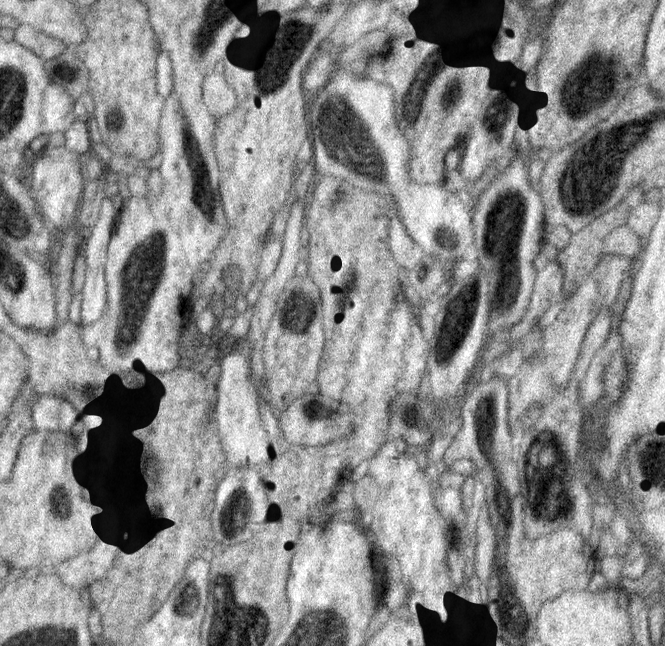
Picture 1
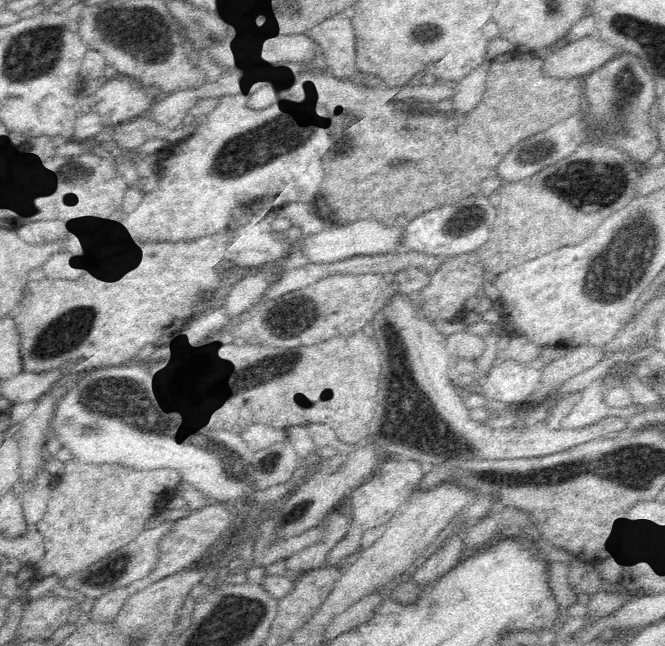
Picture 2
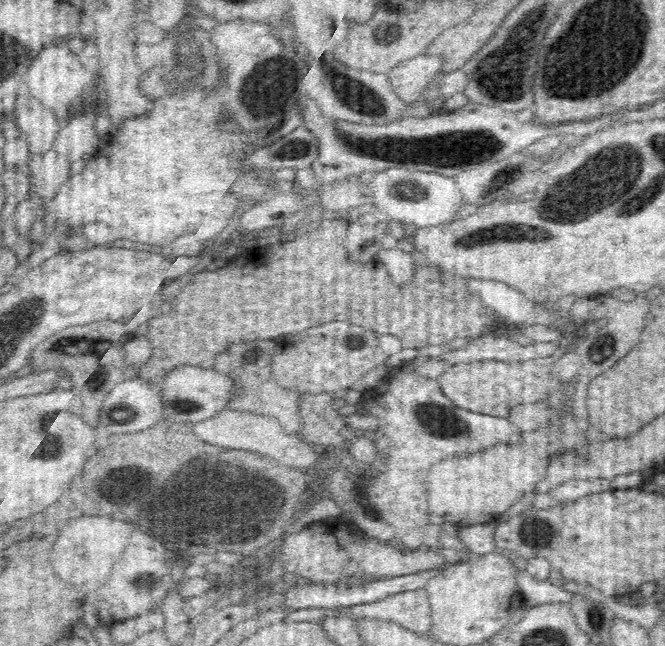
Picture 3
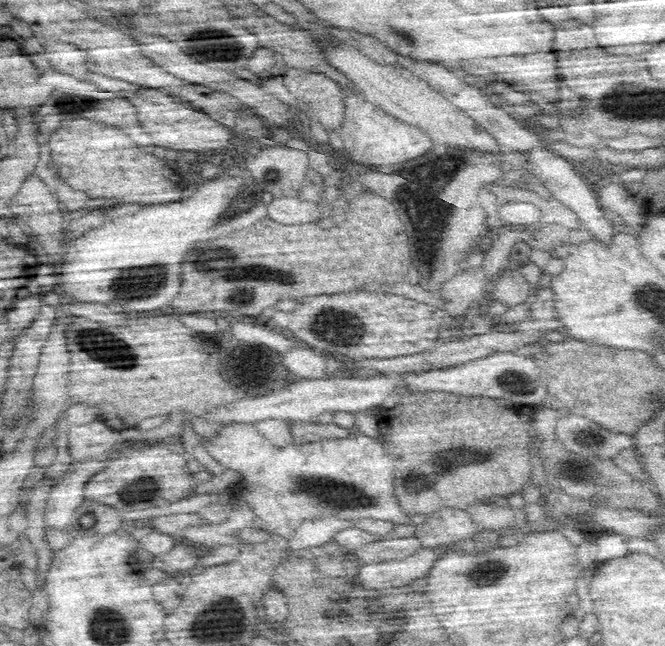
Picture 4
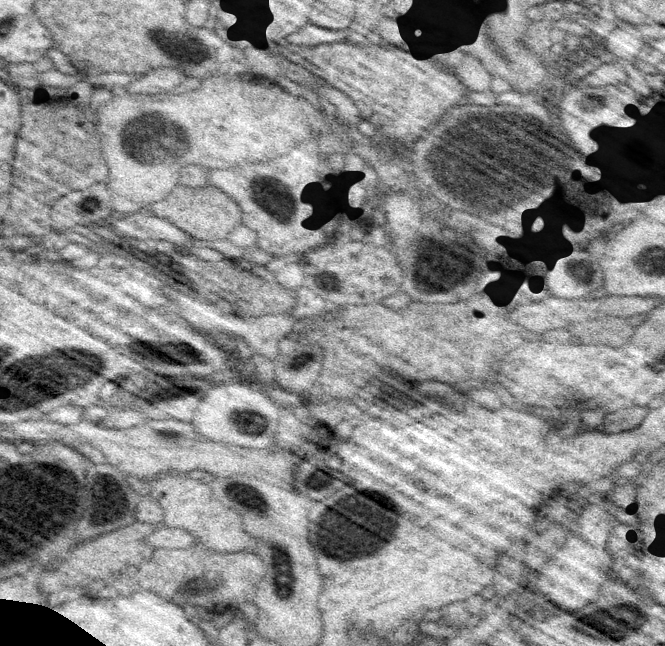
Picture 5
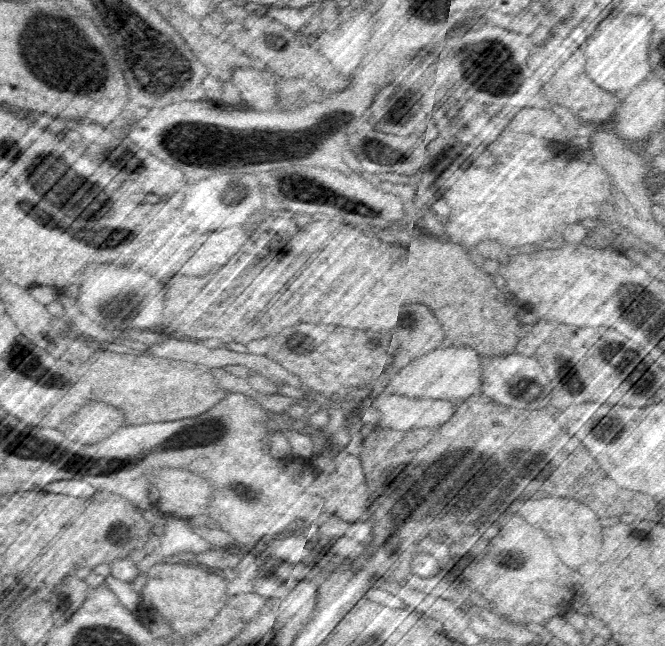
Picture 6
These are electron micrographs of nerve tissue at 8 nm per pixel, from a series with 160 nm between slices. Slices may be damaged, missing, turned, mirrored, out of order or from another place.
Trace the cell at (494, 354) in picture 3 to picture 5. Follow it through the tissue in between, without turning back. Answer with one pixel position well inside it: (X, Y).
(137, 224)

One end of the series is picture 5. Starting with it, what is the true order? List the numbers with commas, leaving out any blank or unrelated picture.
5, 3, 6, 1, 2, 4

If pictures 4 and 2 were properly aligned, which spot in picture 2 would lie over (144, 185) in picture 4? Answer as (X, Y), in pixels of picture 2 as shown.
(134, 490)

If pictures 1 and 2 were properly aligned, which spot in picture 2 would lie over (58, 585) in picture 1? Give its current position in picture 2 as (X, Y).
(501, 28)

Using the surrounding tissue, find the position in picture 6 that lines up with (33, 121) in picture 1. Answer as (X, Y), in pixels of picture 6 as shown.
(118, 617)

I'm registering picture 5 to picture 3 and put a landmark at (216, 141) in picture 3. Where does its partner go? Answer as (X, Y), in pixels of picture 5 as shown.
(427, 491)

